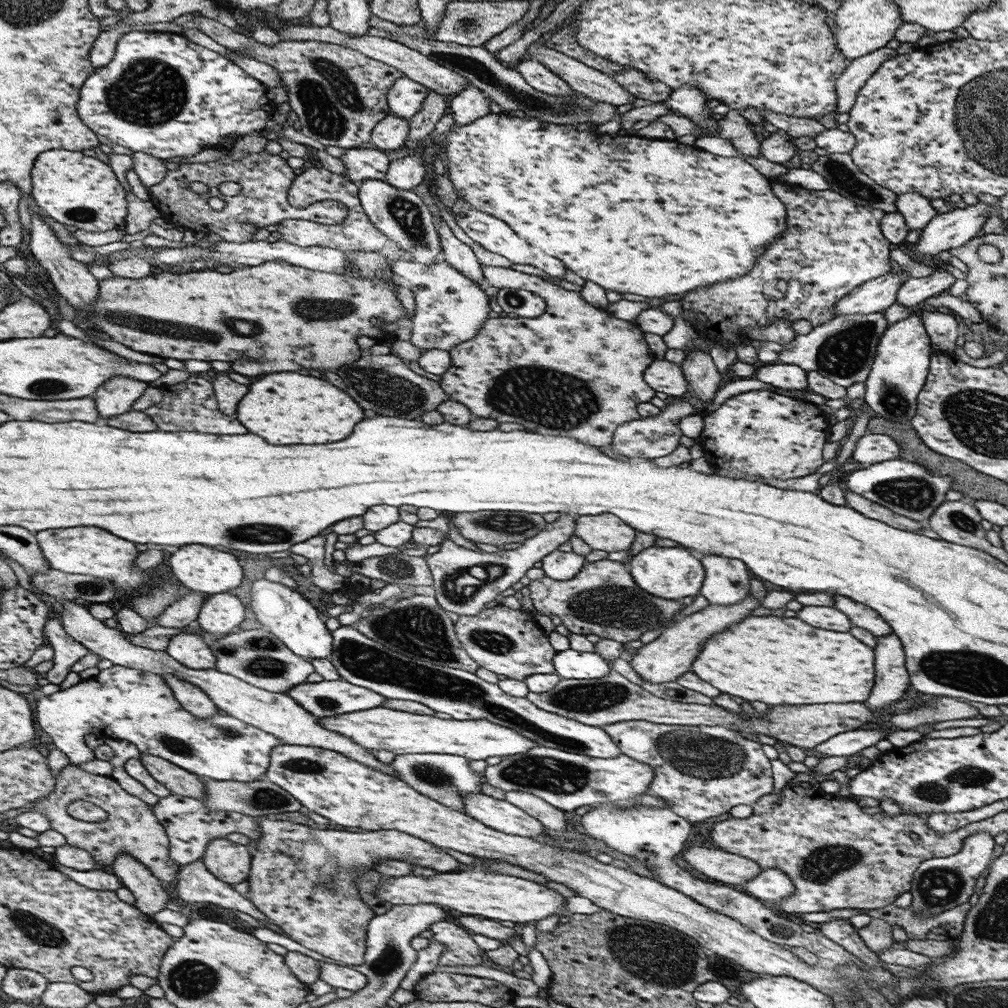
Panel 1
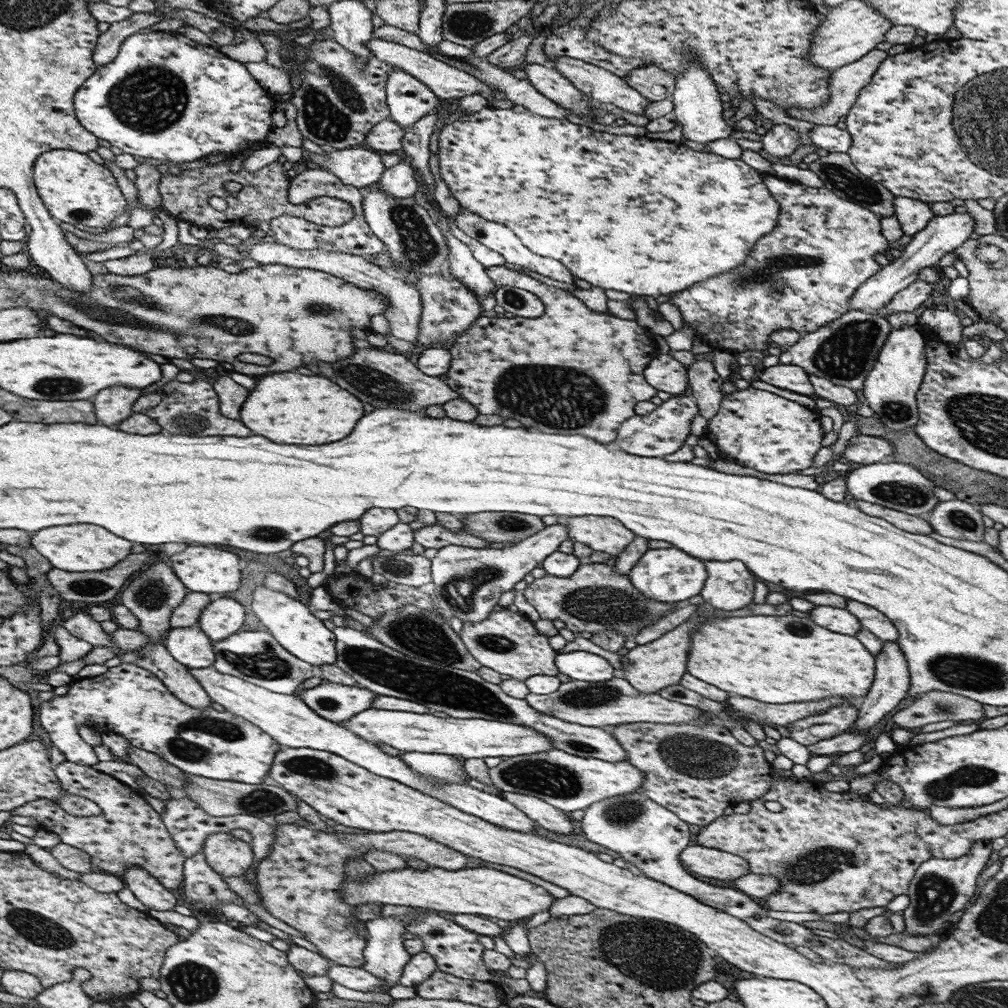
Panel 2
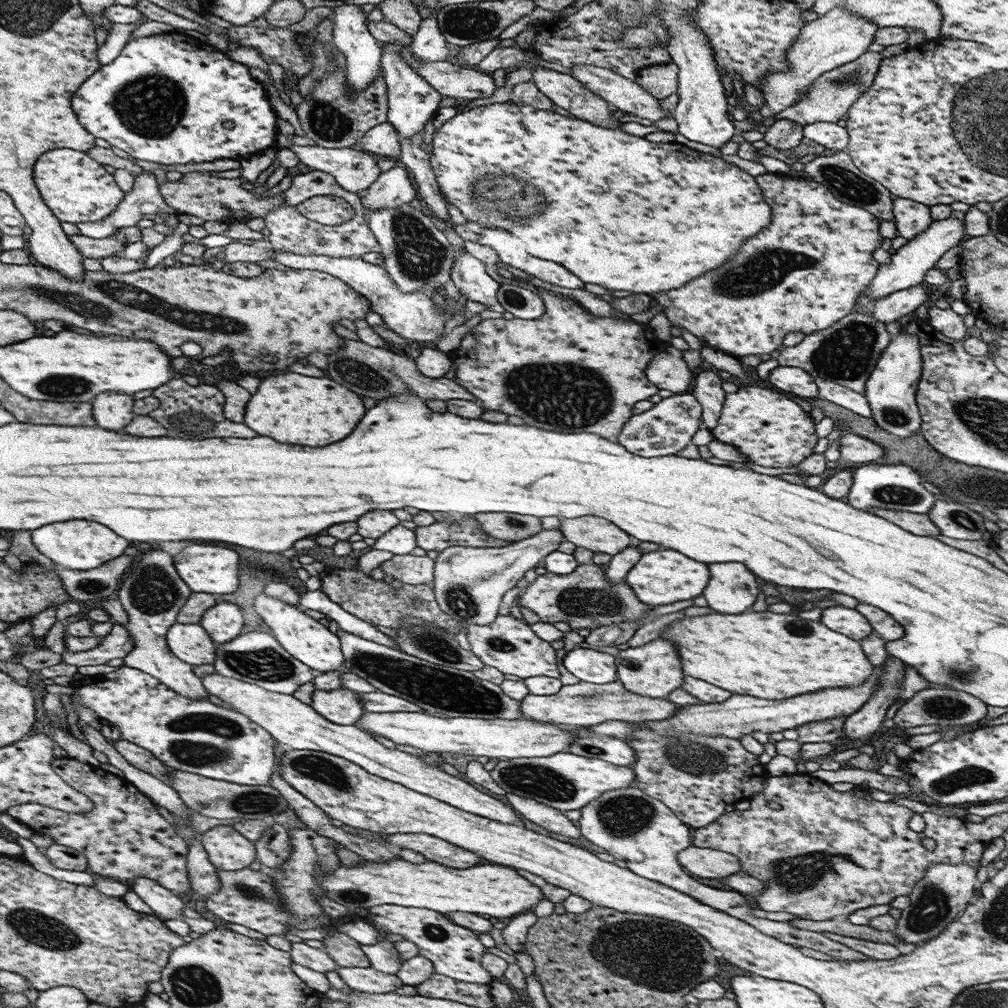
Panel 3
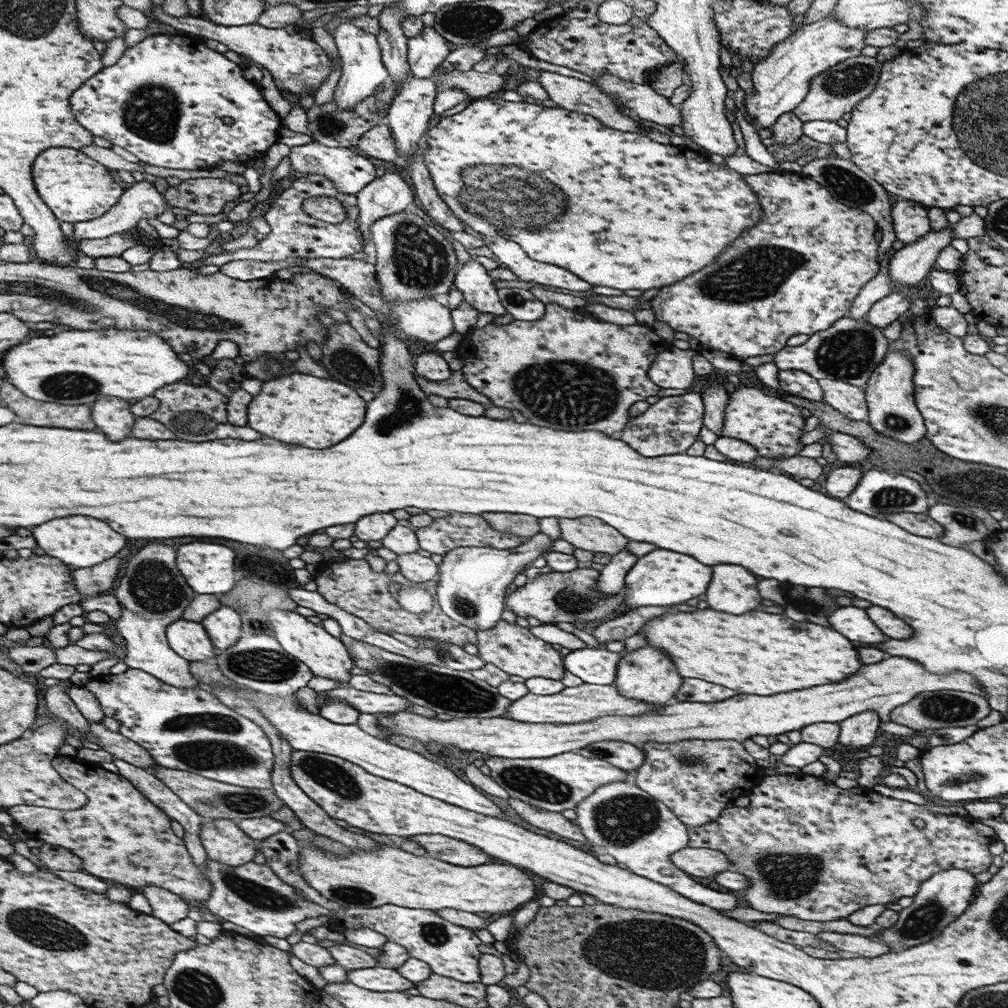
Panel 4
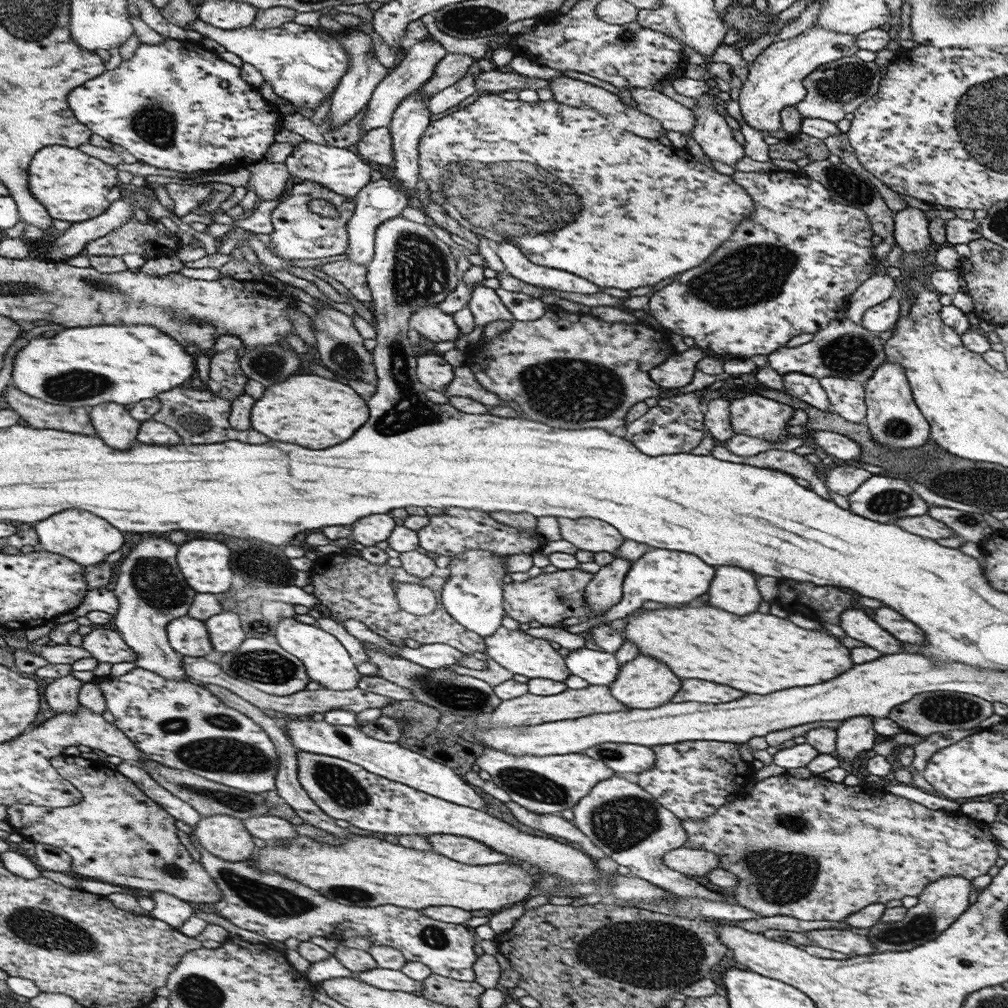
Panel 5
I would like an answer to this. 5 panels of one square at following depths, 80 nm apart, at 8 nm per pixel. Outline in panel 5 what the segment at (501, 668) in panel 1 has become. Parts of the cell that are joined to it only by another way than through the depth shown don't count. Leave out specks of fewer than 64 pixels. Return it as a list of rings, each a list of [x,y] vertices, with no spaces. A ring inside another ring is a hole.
[[[500,625],[500,628],[484,638],[485,653],[489,656],[489,662],[498,662],[500,666],[510,670],[512,674],[522,674],[529,679],[548,679],[556,682],[564,682],[571,675],[571,669],[566,665],[566,658],[558,653],[558,647],[543,638],[530,636],[525,627],[519,630],[510,630]]]

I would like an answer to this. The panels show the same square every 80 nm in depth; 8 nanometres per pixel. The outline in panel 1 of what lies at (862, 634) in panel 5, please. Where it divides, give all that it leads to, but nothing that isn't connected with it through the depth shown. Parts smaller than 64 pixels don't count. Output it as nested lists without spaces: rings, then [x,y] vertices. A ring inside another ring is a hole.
[[[804,606],[798,612],[798,618],[814,628],[836,630],[836,632],[848,632],[852,626],[846,614],[840,612],[840,609],[836,607]]]

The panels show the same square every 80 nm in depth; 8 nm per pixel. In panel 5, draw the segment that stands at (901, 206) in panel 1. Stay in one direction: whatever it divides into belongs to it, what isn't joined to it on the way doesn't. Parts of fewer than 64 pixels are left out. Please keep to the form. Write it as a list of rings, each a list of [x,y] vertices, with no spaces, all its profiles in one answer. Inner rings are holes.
[[[908,205],[894,212],[893,221],[895,244],[900,245],[904,253],[926,253],[932,248],[924,211]]]

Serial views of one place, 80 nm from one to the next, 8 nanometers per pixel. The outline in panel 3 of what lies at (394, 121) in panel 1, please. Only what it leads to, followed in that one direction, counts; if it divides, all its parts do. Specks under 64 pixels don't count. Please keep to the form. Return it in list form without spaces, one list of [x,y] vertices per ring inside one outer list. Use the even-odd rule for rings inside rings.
[[[387,120],[367,131],[357,147],[377,157],[389,156],[394,160],[401,154],[398,131]]]

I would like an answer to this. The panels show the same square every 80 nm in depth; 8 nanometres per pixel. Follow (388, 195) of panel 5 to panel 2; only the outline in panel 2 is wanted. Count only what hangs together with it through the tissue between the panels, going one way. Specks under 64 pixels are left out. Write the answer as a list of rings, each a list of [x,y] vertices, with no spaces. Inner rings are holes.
[[[406,160],[385,169],[377,185],[394,198],[414,197],[422,187],[417,170]]]

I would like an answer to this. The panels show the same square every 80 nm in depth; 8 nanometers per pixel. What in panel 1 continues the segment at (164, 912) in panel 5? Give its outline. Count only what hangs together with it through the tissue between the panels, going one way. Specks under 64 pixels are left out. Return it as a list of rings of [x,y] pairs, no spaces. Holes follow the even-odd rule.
[[[120,854],[109,871],[118,876],[122,885],[134,895],[135,907],[140,912],[153,917],[153,914],[166,909],[169,896],[145,864],[128,854]]]

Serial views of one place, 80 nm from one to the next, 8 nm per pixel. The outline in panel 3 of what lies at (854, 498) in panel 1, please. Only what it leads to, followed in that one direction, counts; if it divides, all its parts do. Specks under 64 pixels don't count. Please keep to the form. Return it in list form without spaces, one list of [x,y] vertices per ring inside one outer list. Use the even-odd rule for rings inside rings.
[[[872,507],[867,508],[867,511],[870,514],[888,519],[895,525],[900,526],[900,528],[912,532],[912,534],[918,534],[918,536],[936,536],[936,534],[940,534],[938,527],[930,520],[928,513],[916,514],[912,512]]]

